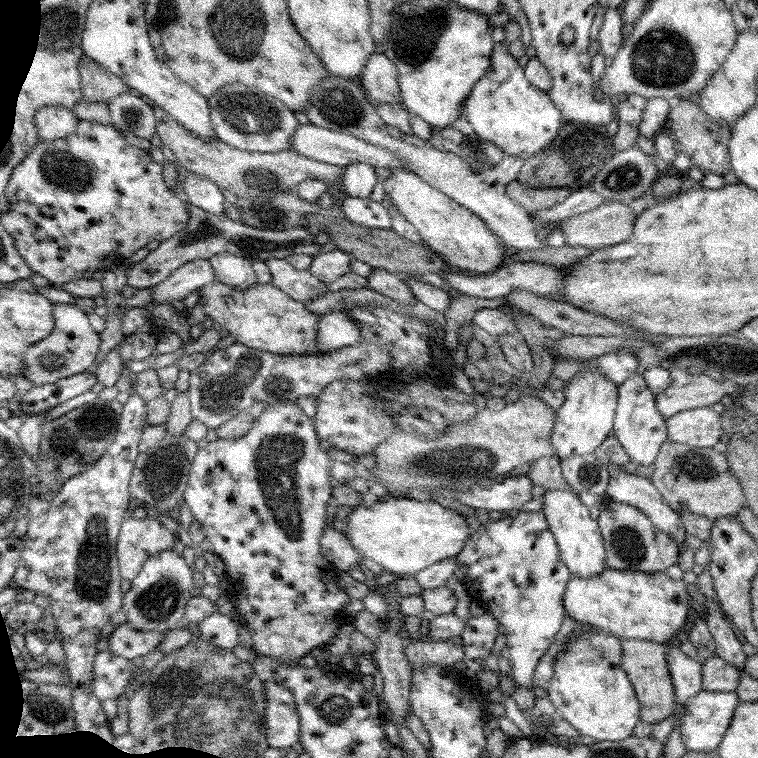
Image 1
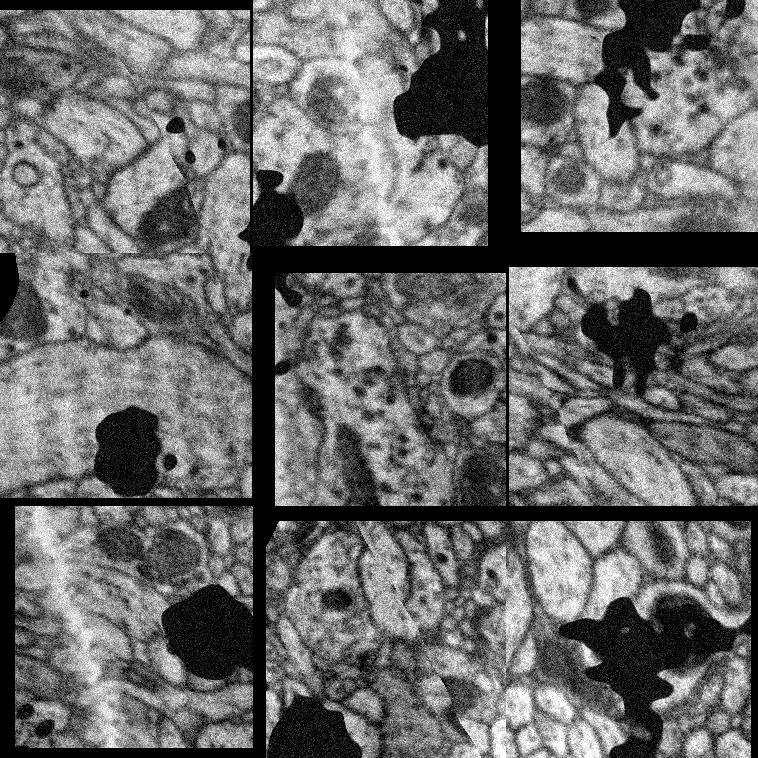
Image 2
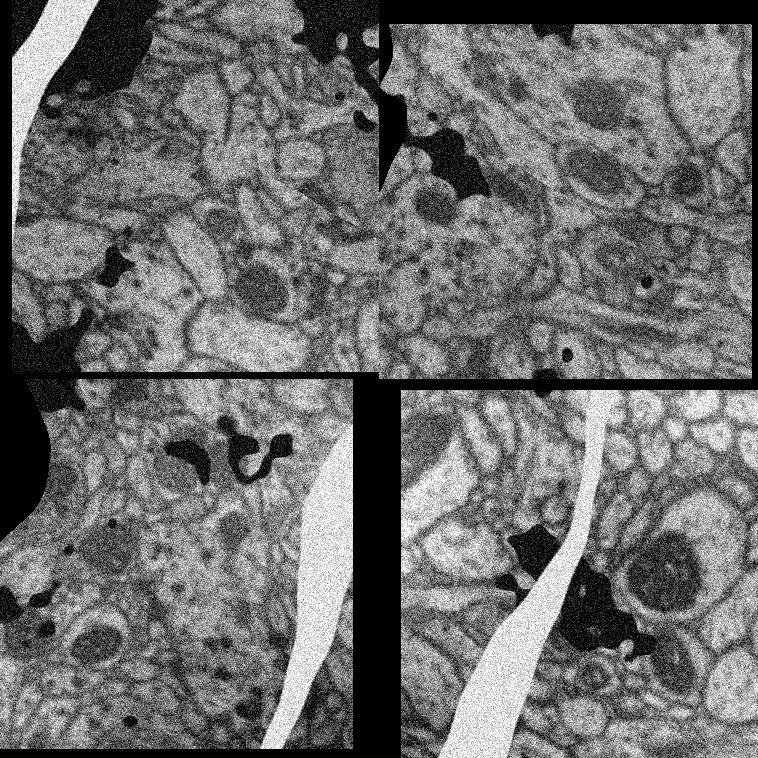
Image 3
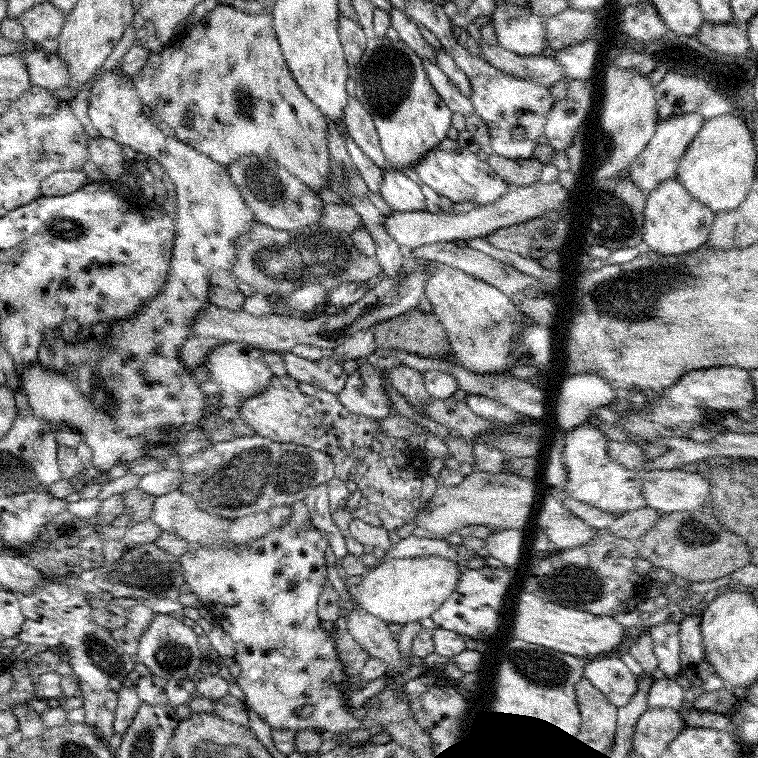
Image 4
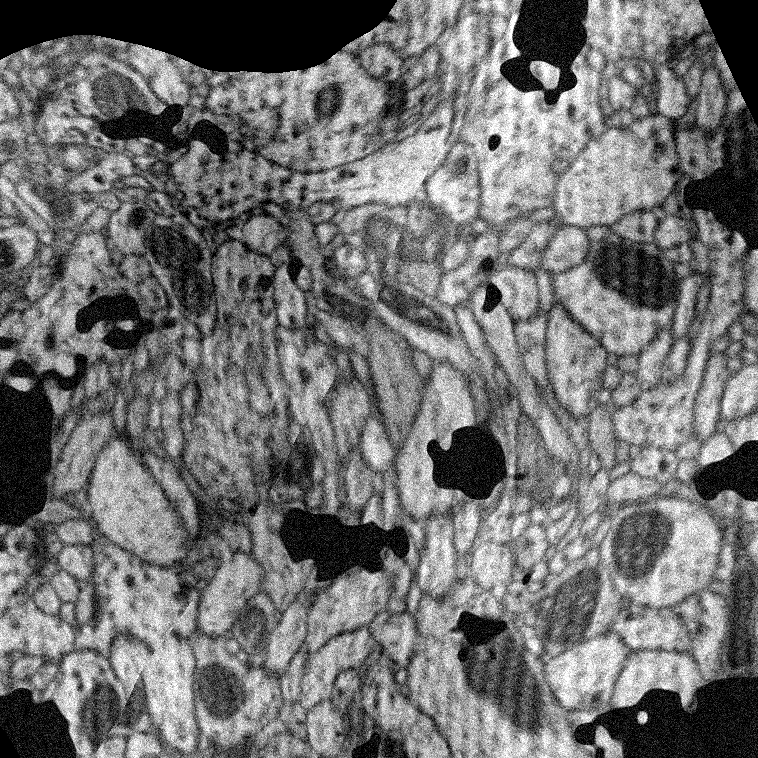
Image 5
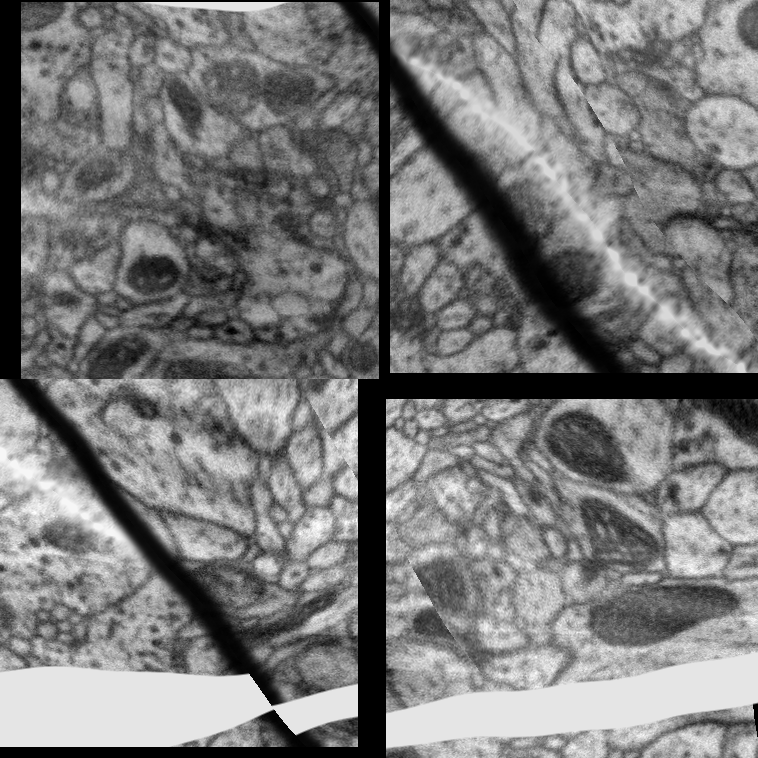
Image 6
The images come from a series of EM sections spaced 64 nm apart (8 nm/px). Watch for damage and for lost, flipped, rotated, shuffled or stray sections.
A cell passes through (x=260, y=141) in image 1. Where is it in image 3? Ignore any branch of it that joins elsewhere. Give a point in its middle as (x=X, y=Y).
(x=600, y=181)

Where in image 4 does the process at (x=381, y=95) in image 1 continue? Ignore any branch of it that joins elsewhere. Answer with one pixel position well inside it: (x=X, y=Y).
(x=361, y=127)

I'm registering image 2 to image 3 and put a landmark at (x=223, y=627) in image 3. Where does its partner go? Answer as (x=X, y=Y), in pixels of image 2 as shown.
(x=366, y=417)

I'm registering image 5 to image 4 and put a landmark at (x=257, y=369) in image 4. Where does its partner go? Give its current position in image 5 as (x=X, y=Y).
(x=268, y=241)

